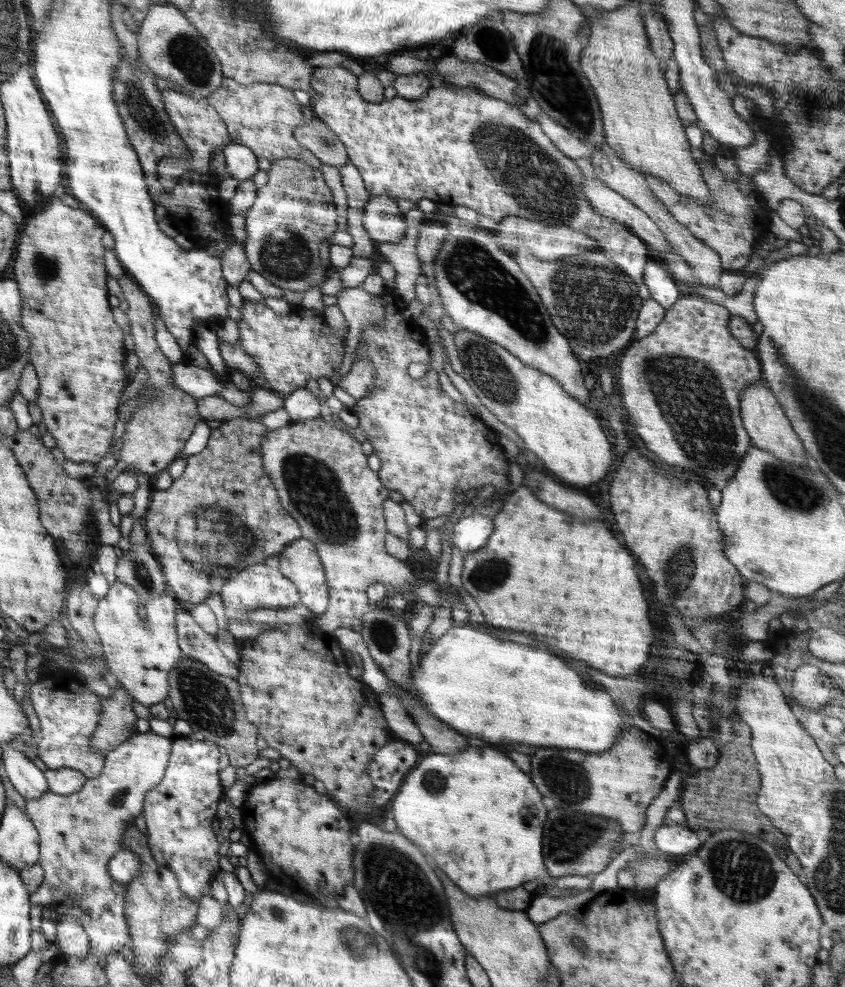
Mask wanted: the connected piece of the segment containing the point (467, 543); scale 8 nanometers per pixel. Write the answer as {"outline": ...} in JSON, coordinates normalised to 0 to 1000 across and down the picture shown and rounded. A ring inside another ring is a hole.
{"outline":[[[553,519],[536,534],[536,553],[551,563],[570,555],[582,541],[585,532],[578,523]]]}

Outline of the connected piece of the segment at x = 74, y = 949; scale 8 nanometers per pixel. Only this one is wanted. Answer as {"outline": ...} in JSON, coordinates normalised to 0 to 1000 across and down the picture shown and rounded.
{"outline":[[[76,927],[67,931],[66,942],[66,955],[72,960],[73,967],[80,971],[84,969],[97,971],[104,967],[105,948],[86,927]]]}

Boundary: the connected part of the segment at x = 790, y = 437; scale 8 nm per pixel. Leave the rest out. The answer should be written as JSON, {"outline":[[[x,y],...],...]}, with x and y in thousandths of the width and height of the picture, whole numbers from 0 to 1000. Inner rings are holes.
{"outline":[[[898,385],[898,387],[884,391],[877,401],[878,430],[889,444],[890,451],[935,470],[955,472],[955,458],[950,453],[950,448],[940,438],[927,413],[907,389]]]}

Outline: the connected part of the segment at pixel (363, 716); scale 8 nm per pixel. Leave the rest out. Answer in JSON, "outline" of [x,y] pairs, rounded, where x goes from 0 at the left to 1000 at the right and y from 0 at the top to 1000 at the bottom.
{"outline":[[[372,629],[357,632],[331,631],[324,632],[320,638],[305,642],[301,647],[290,648],[289,655],[283,657],[284,673],[282,674],[283,682],[278,687],[284,694],[285,709],[291,718],[291,728],[304,738],[304,743],[308,748],[311,748],[317,754],[317,758],[324,758],[333,764],[333,768],[343,770],[346,778],[351,778],[356,784],[369,784],[373,790],[379,790],[386,796],[386,802],[391,809],[409,823],[417,821],[419,825],[428,827],[428,829],[438,830],[438,827],[445,823],[445,818],[441,816],[439,804],[444,798],[439,791],[436,782],[437,770],[440,770],[443,764],[450,760],[459,750],[466,748],[464,740],[462,740],[449,713],[449,704],[446,704],[433,692],[426,688],[420,688],[412,682],[413,674],[408,667],[406,659],[398,650],[395,644],[392,644],[386,639],[382,639]]]}

